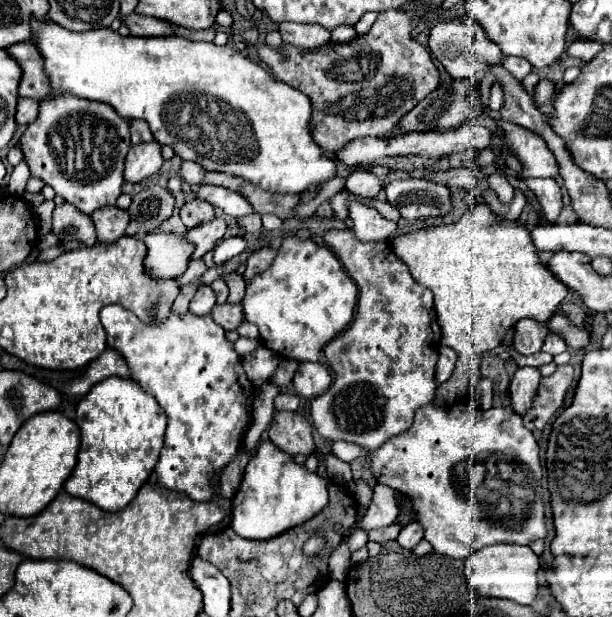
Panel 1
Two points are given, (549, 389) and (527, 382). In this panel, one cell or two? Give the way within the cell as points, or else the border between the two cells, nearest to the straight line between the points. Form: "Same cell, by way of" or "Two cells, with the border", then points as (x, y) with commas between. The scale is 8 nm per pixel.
Two cells, with the border (522, 417), (532, 407), (538, 386), (540, 385), (540, 380), (543, 377)

